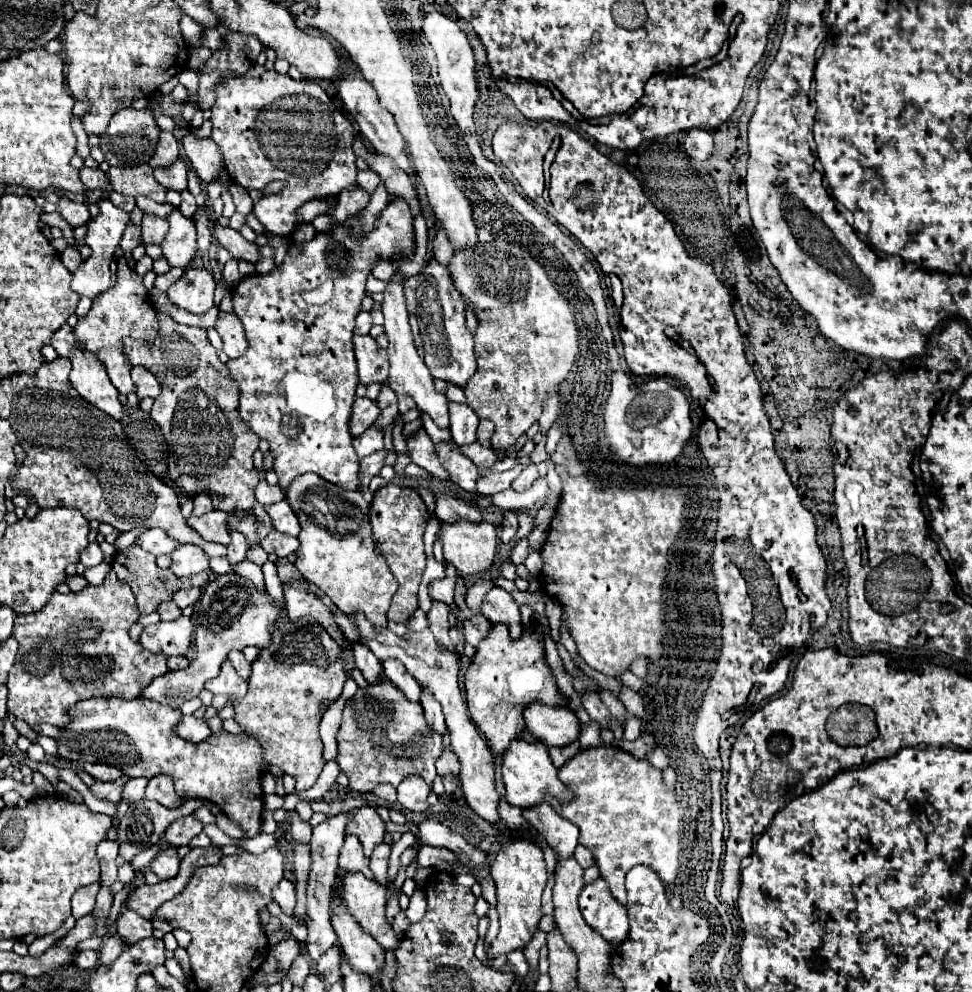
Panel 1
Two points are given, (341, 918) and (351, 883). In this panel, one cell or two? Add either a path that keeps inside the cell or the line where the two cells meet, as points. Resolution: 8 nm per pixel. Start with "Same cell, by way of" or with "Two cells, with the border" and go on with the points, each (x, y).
Two cells, with the border (339, 889), (343, 903), (350, 911), (350, 914), (386, 950)

